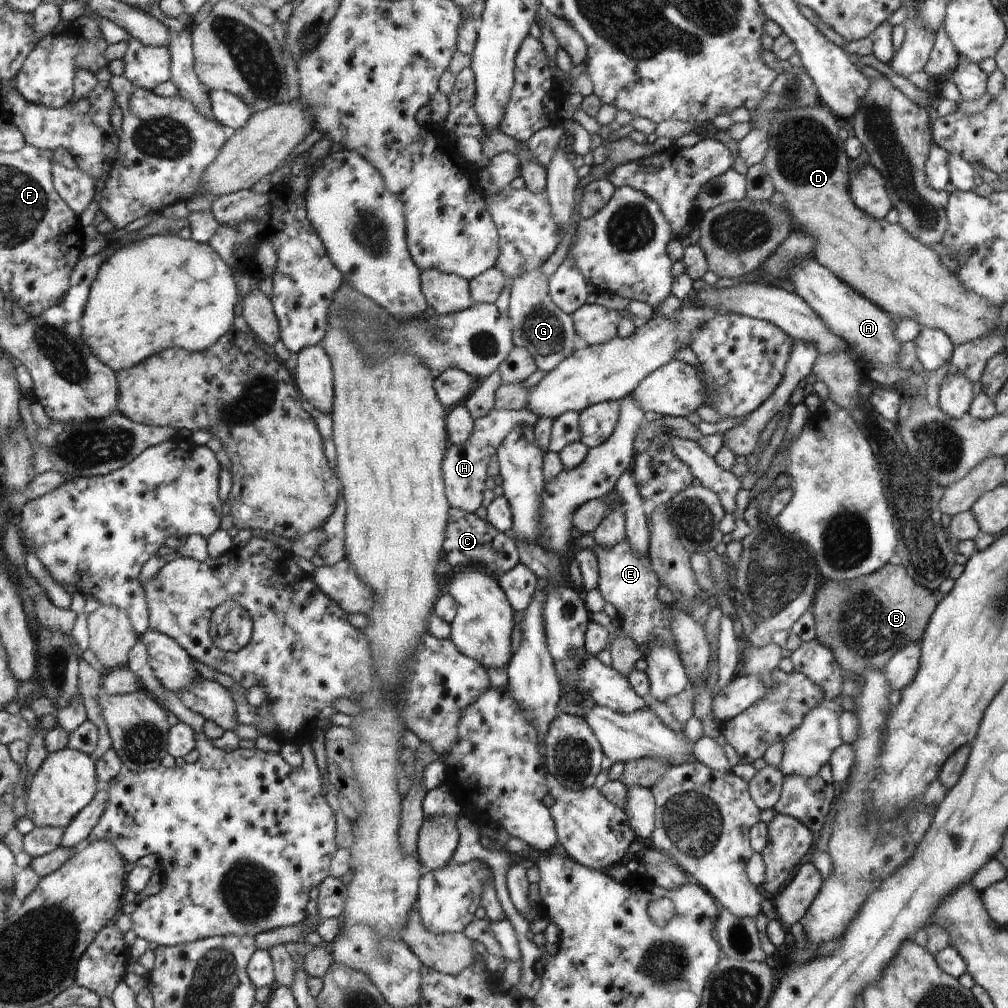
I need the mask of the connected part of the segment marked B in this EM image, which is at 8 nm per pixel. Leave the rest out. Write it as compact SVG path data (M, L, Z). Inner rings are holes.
M893 562L859 579L827 581L814 597L810 610L815 616L815 638L833 652L844 670L858 676L868 669L882 670L896 652L907 644L920 643L926 634L927 624L937 607L936 600L926 587L922 588L912 576L906 576L906 569Z

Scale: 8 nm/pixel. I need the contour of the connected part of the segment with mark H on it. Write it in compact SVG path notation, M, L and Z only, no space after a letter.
M493 407L488 414L474 421L474 426L468 440L458 446L447 448L442 466L444 480L446 481L447 500L452 507L475 513L482 504L484 494L484 480L488 478L488 462L503 446L511 430L520 423L534 428L539 421L538 416L532 410L511 411L505 408Z

